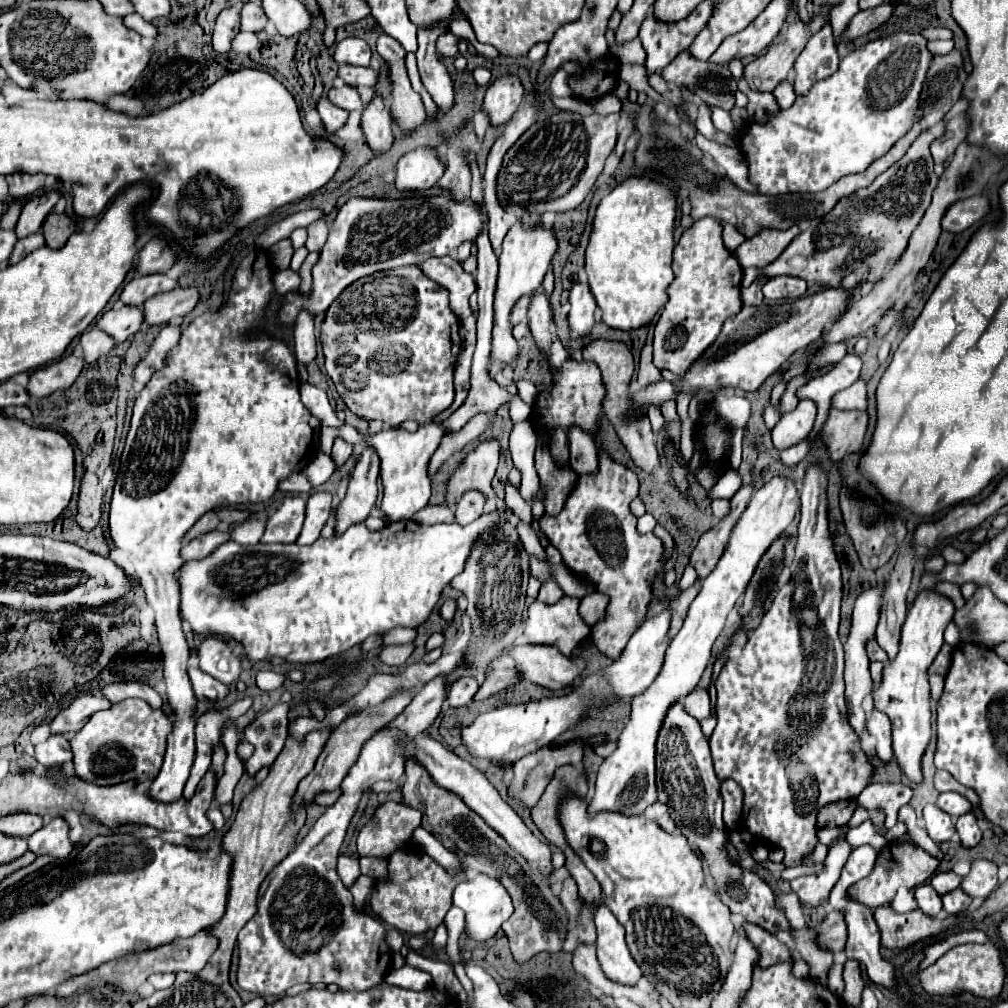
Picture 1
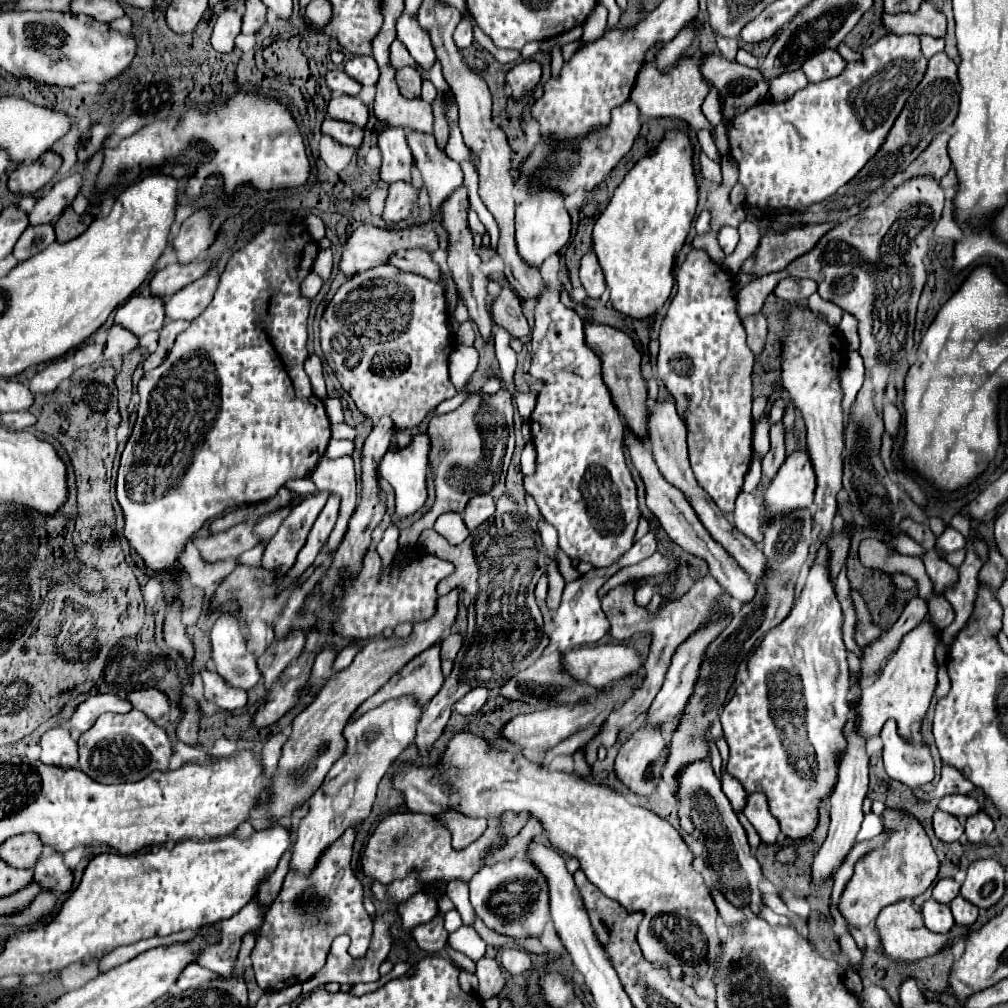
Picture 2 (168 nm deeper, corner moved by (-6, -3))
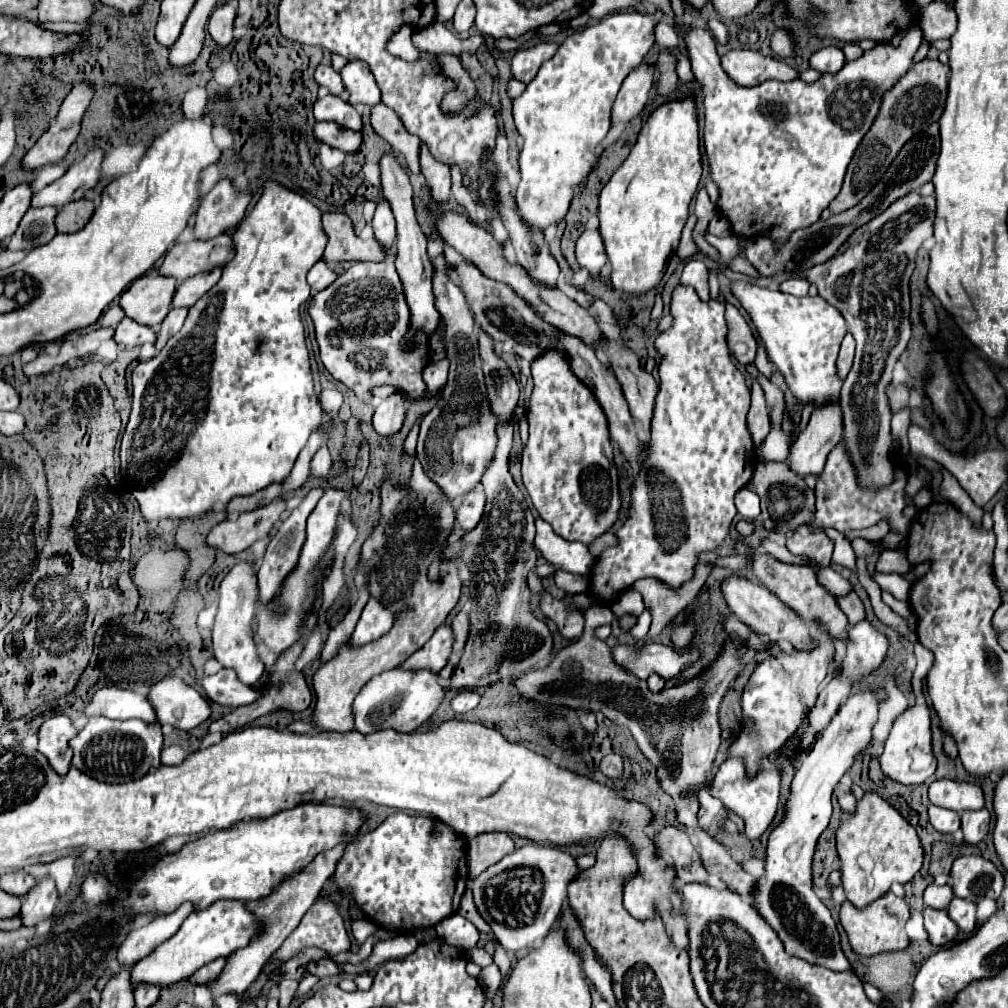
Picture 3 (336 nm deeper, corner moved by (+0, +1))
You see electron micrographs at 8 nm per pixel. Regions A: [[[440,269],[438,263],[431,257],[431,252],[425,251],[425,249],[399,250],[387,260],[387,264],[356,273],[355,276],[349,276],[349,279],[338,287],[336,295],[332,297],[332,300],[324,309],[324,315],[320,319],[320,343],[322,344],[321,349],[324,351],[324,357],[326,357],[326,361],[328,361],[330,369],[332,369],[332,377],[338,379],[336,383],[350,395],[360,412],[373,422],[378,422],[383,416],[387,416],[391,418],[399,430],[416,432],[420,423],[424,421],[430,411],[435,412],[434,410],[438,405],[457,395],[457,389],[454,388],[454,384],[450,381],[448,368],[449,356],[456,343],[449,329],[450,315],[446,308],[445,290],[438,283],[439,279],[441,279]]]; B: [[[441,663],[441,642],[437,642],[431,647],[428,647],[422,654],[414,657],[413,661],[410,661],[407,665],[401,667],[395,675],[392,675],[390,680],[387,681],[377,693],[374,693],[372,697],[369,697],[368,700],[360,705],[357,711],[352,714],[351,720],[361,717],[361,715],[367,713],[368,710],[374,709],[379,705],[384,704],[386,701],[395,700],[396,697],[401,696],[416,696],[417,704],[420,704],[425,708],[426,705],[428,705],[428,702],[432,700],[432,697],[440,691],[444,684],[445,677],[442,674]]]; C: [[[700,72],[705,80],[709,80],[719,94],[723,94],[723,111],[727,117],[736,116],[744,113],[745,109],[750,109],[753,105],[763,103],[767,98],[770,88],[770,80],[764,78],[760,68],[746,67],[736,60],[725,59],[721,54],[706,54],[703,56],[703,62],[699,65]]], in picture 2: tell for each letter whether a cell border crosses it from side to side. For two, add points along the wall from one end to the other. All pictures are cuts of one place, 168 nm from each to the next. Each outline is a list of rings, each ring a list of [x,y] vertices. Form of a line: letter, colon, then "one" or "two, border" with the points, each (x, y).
A: two, border (387, 264), (391, 263), (404, 271), (416, 272), (425, 278), (437, 282)
B: one
C: one

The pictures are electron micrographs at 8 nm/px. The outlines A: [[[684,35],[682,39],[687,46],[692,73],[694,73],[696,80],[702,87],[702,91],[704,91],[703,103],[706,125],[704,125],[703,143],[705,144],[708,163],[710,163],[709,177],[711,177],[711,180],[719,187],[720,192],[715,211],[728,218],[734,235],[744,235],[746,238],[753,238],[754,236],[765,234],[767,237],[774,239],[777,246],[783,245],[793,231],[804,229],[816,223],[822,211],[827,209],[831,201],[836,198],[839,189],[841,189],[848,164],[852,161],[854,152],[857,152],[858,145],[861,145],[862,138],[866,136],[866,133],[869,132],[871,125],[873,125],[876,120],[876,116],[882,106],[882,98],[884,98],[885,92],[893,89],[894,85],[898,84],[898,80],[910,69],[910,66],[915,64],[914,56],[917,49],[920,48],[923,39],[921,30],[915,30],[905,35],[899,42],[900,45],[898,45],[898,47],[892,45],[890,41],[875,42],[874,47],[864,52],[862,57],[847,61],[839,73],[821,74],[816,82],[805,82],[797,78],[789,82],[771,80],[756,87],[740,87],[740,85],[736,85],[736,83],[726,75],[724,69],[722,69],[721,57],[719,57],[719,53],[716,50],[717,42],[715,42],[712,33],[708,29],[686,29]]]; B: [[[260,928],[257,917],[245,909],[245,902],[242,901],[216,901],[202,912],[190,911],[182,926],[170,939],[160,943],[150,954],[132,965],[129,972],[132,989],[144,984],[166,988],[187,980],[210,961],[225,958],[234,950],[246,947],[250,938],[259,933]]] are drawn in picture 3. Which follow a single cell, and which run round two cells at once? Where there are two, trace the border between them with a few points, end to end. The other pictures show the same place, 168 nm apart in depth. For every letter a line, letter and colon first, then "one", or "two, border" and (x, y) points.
A: one
B: one

